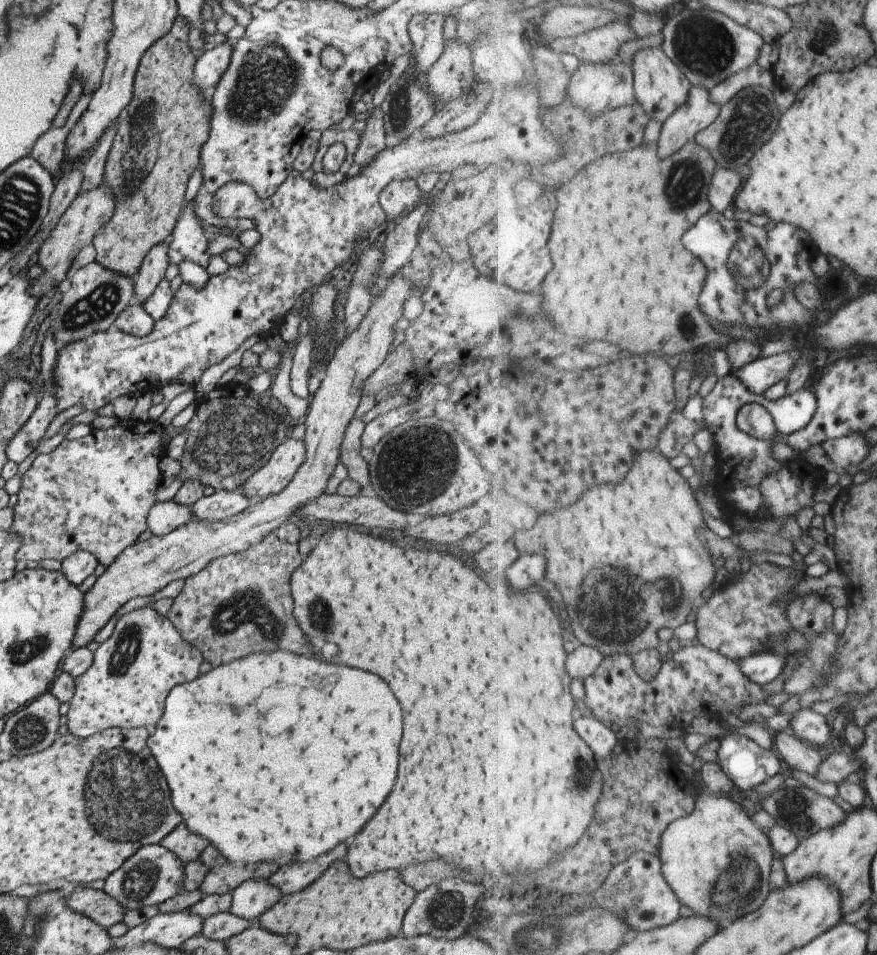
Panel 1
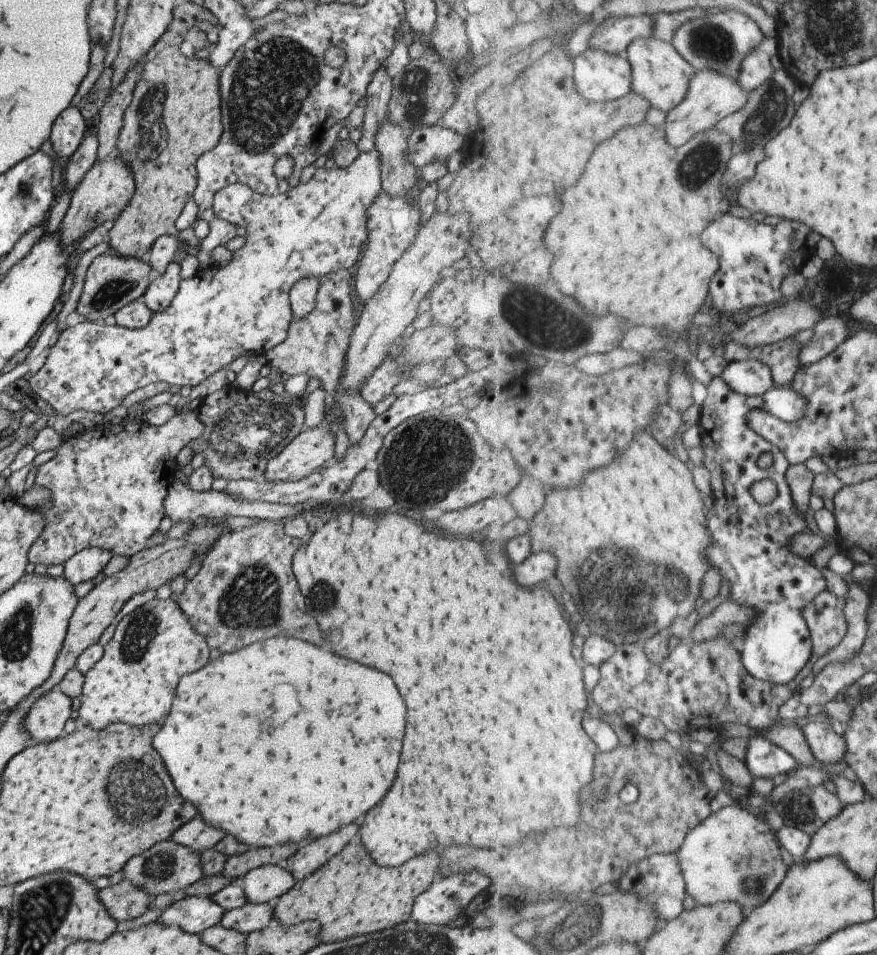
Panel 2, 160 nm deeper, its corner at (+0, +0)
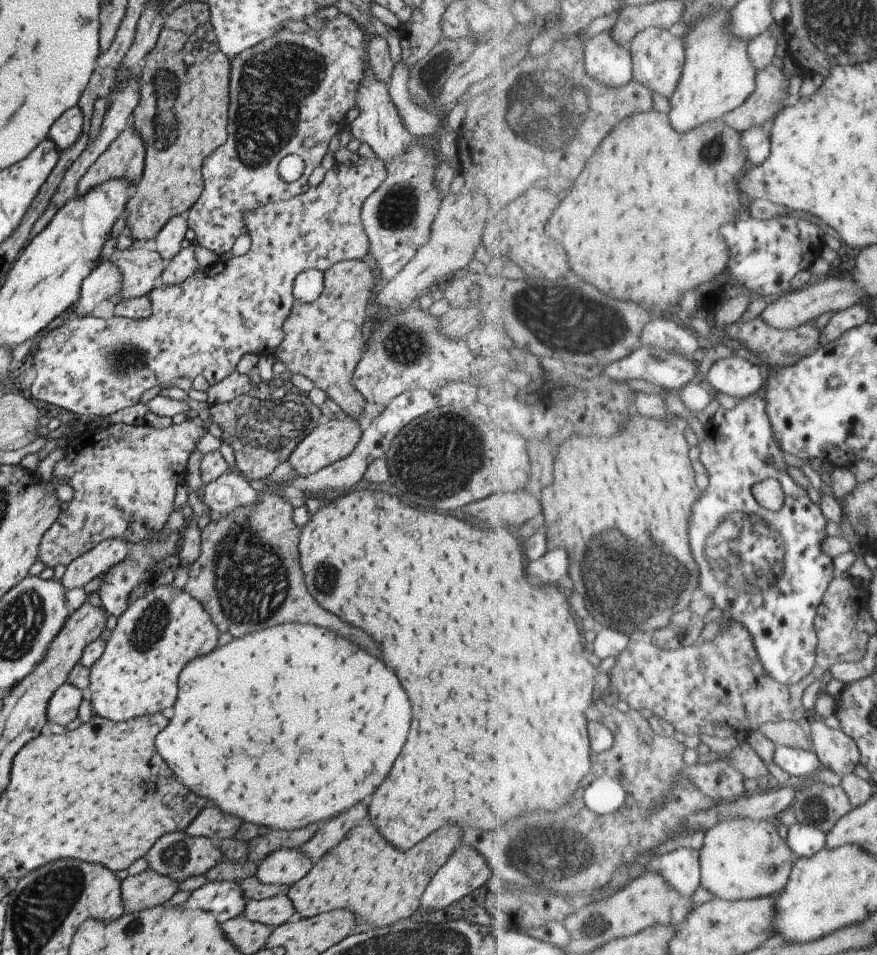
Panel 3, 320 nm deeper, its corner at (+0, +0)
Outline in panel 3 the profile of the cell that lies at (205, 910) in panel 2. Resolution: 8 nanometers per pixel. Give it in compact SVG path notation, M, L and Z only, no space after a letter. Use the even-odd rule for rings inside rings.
M207 882L185 900L191 910L211 912L217 924L241 915L246 904L237 882Z

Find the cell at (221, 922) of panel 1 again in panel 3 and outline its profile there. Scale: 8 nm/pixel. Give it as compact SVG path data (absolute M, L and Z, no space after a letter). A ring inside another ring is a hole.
M285 894L281 896L273 896L257 901L247 901L243 912L243 918L247 918L249 922L259 922L265 926L271 926L274 929L286 921L294 918L294 910L289 902L289 898Z

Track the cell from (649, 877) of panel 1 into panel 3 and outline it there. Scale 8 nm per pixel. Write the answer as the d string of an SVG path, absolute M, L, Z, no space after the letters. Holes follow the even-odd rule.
M678 848L659 856L659 874L685 898L701 886L701 854L695 848Z

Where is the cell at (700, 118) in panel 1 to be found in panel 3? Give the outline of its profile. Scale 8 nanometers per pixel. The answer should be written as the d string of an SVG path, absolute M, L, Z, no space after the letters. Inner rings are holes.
M717 8L711 14L699 16L695 24L689 26L689 34L685 37L687 49L687 60L684 67L684 75L681 78L680 86L669 99L670 111L667 116L671 126L681 134L691 132L703 124L723 119L729 112L740 108L756 92L756 76L758 70L753 66L753 60L749 56L749 40L737 38L731 30L727 30L731 22L730 10Z

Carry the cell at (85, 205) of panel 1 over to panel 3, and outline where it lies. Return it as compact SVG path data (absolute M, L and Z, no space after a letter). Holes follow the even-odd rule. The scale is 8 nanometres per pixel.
M129 124L81 176L76 185L76 196L83 196L97 184L115 178L125 178L136 186L143 174L144 151L141 138Z

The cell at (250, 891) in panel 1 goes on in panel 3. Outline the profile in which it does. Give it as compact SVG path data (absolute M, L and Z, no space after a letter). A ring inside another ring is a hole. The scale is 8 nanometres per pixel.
M297 846L281 847L257 863L255 880L259 884L290 886L311 870L311 860Z

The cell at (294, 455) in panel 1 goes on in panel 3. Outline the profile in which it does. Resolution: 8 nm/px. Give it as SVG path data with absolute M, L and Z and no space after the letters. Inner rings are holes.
M349 416L337 421L323 419L293 448L285 462L290 465L291 470L294 470L298 476L305 477L315 474L321 468L326 468L333 462L345 458L357 446L359 436L361 436L361 430L359 430L358 420L353 420Z

